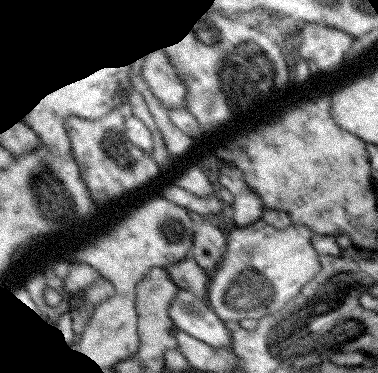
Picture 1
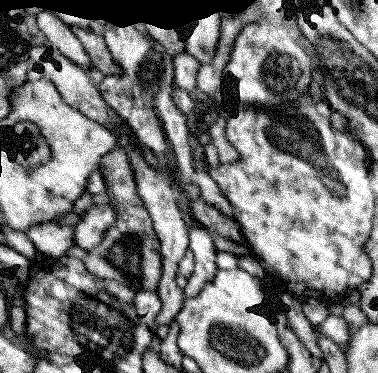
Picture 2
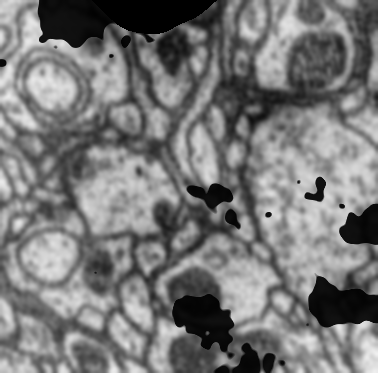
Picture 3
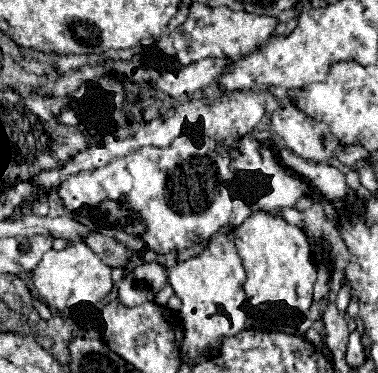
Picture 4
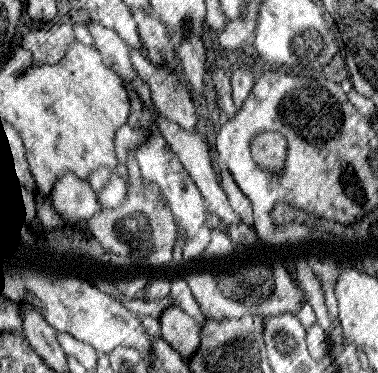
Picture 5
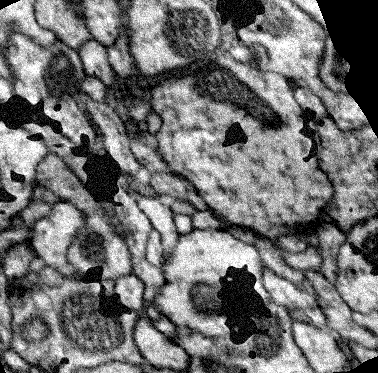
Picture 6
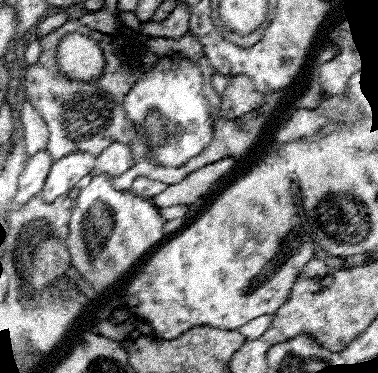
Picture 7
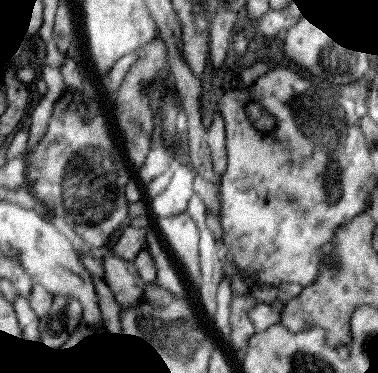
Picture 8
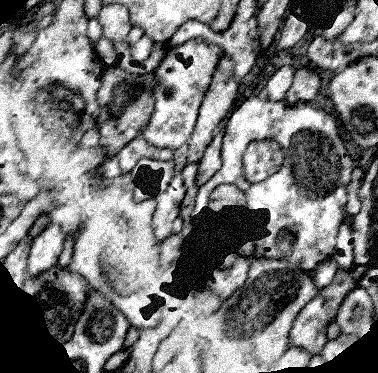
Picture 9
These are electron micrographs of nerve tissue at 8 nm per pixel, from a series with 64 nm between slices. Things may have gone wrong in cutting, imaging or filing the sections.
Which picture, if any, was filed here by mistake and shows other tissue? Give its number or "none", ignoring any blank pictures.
4

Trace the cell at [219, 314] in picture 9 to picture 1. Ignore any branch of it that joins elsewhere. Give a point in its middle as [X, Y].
[366, 107]

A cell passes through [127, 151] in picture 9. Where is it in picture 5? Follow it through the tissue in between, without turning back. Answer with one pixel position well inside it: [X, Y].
[196, 247]

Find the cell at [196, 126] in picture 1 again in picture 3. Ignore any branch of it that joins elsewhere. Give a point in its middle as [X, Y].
[242, 62]

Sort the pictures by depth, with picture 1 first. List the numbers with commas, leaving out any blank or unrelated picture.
1, 3, 7, 6, 2, 8, 5, 9

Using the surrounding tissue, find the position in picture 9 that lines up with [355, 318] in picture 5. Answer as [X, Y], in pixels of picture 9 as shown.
[166, 369]

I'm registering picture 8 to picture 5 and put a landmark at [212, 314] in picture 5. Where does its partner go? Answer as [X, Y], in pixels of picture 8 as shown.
[167, 293]

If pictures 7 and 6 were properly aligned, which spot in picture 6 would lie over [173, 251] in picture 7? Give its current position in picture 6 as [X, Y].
[244, 201]

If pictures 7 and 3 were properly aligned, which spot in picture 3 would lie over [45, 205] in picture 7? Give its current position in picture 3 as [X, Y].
[163, 342]

